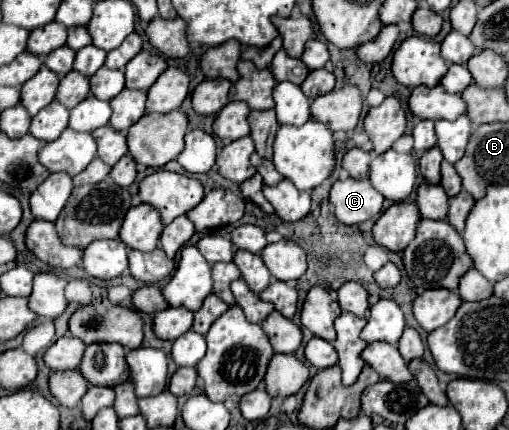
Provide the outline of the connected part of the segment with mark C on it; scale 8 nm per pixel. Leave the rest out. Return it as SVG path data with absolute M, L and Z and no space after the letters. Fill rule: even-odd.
M344 178L336 180L330 190L334 214L342 224L360 224L382 212L384 196L372 188L368 180Z

